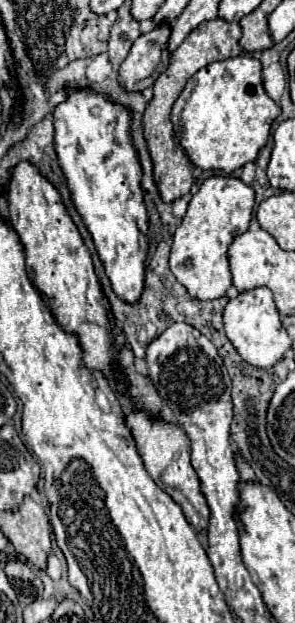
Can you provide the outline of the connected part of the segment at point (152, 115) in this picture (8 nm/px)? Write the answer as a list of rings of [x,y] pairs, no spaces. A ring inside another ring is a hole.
[[[213,18],[209,22],[199,24],[191,34],[187,34],[187,38],[181,42],[181,46],[175,52],[171,52],[169,68],[153,84],[155,94],[143,116],[143,134],[145,134],[147,146],[149,146],[149,154],[153,158],[153,176],[159,186],[161,198],[165,202],[173,202],[173,200],[189,194],[191,186],[195,182],[193,164],[191,164],[191,160],[187,160],[187,156],[183,156],[183,148],[179,148],[179,142],[175,140],[175,130],[171,124],[171,108],[173,108],[177,96],[181,94],[181,90],[185,88],[187,80],[203,66],[207,66],[215,60],[221,60],[221,54],[223,54],[223,60],[229,58],[233,54],[233,50],[237,50],[239,38],[241,38],[239,22],[227,22],[223,18]],[[171,132],[173,132],[173,140],[171,140]]]

